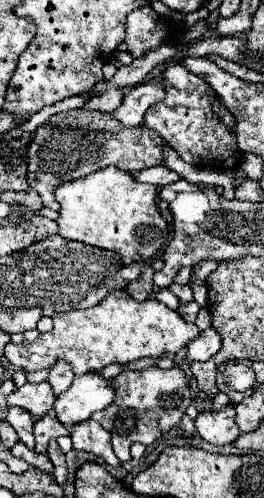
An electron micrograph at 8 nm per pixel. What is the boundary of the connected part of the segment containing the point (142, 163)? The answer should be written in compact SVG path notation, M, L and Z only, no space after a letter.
M75 108L69 112L53 114L41 124L27 146L27 180L29 188L39 192L43 206L59 210L53 192L57 186L89 176L107 166L117 166L131 174L137 174L151 166L163 166L163 146L169 146L161 136L153 134L145 124L125 130L121 122L115 122L113 112L97 112L87 108Z

